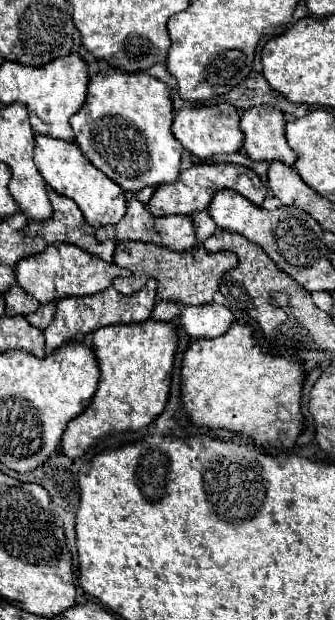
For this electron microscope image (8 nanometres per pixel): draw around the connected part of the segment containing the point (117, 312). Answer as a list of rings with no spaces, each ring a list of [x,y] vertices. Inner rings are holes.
[[[151,279],[143,285],[141,291],[133,293],[133,295],[123,295],[123,293],[117,293],[113,287],[107,287],[105,291],[101,293],[95,293],[95,295],[85,295],[85,297],[67,297],[67,299],[59,299],[57,301],[57,311],[53,315],[53,321],[51,325],[43,331],[45,333],[45,341],[47,341],[47,347],[45,351],[51,353],[55,351],[57,347],[61,347],[63,343],[69,343],[69,341],[79,341],[83,339],[87,333],[103,327],[103,325],[115,325],[115,323],[141,323],[145,319],[151,317],[151,311],[155,307],[155,301],[157,301],[157,281]]]

